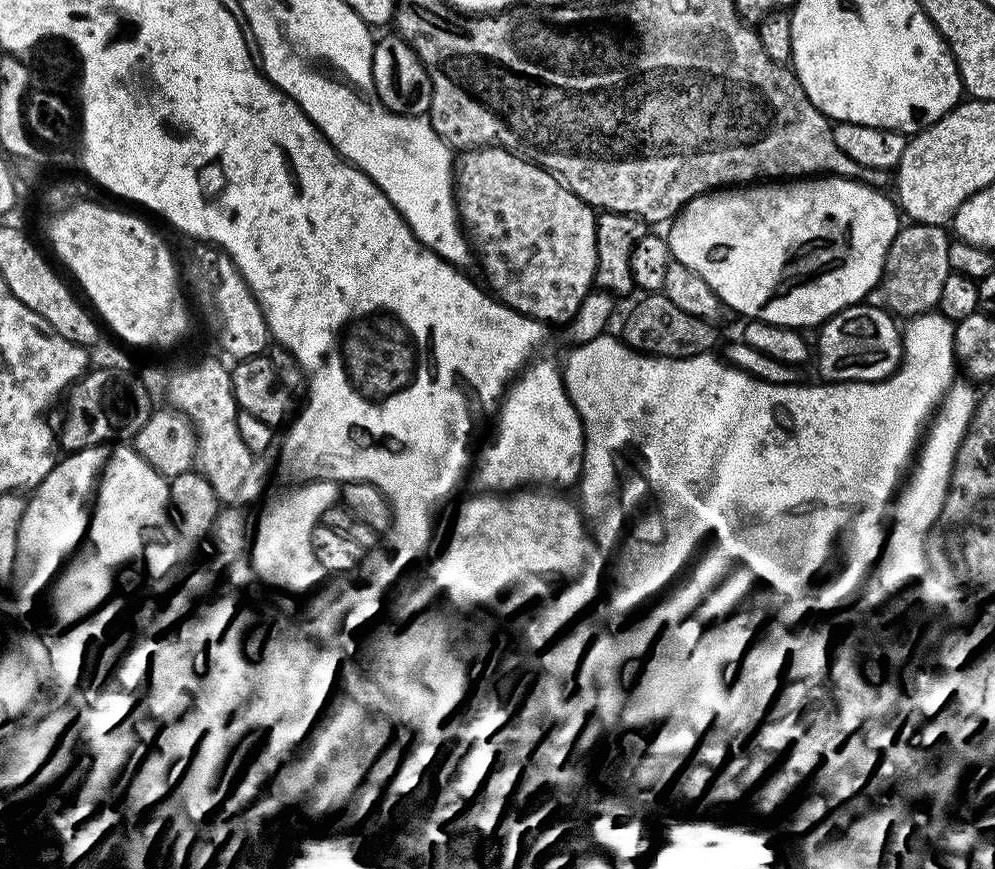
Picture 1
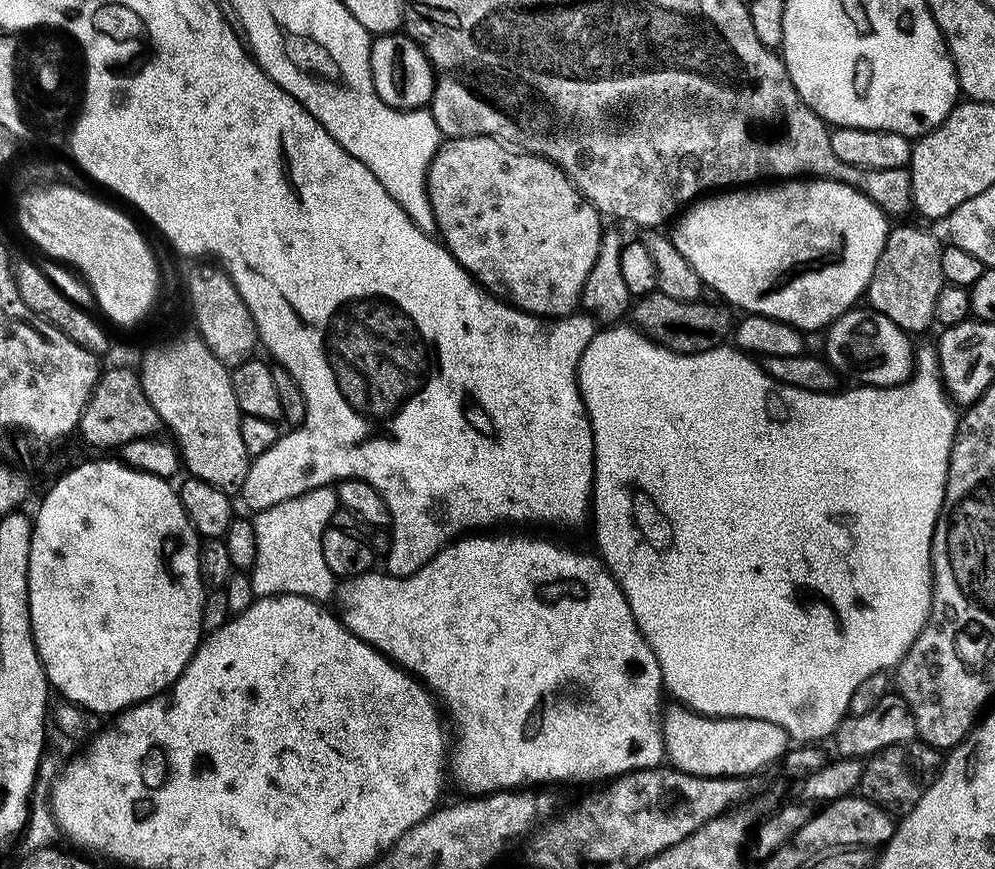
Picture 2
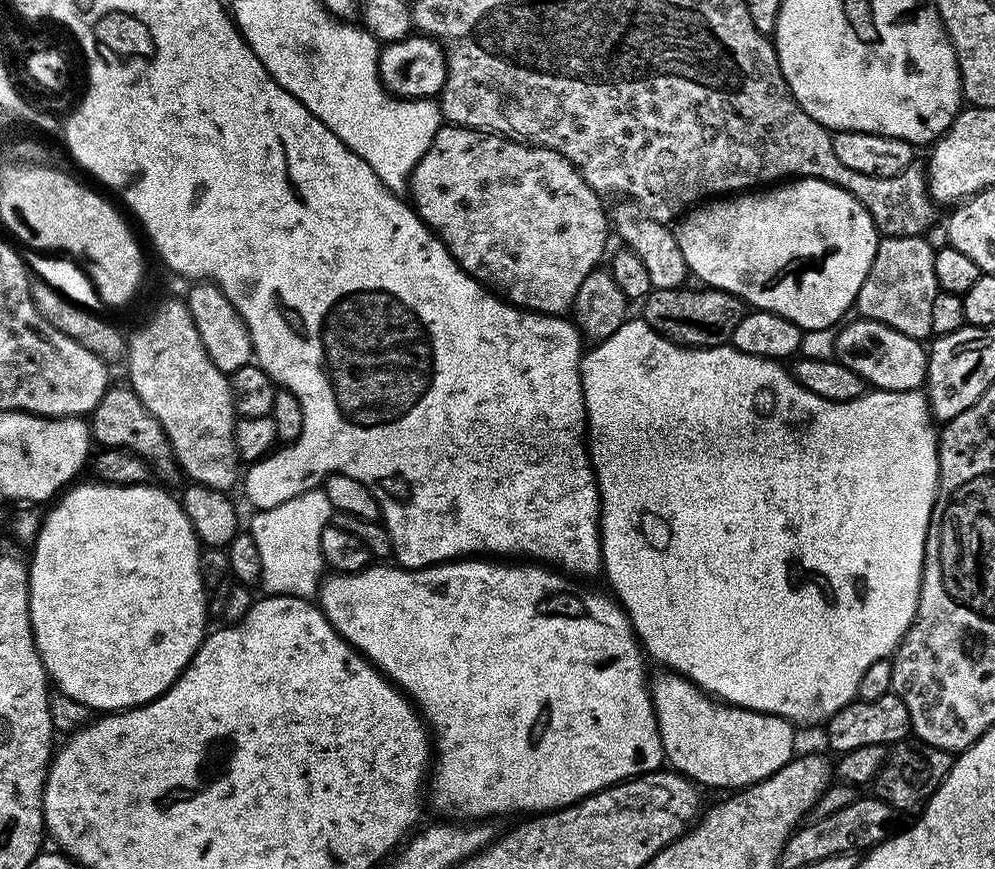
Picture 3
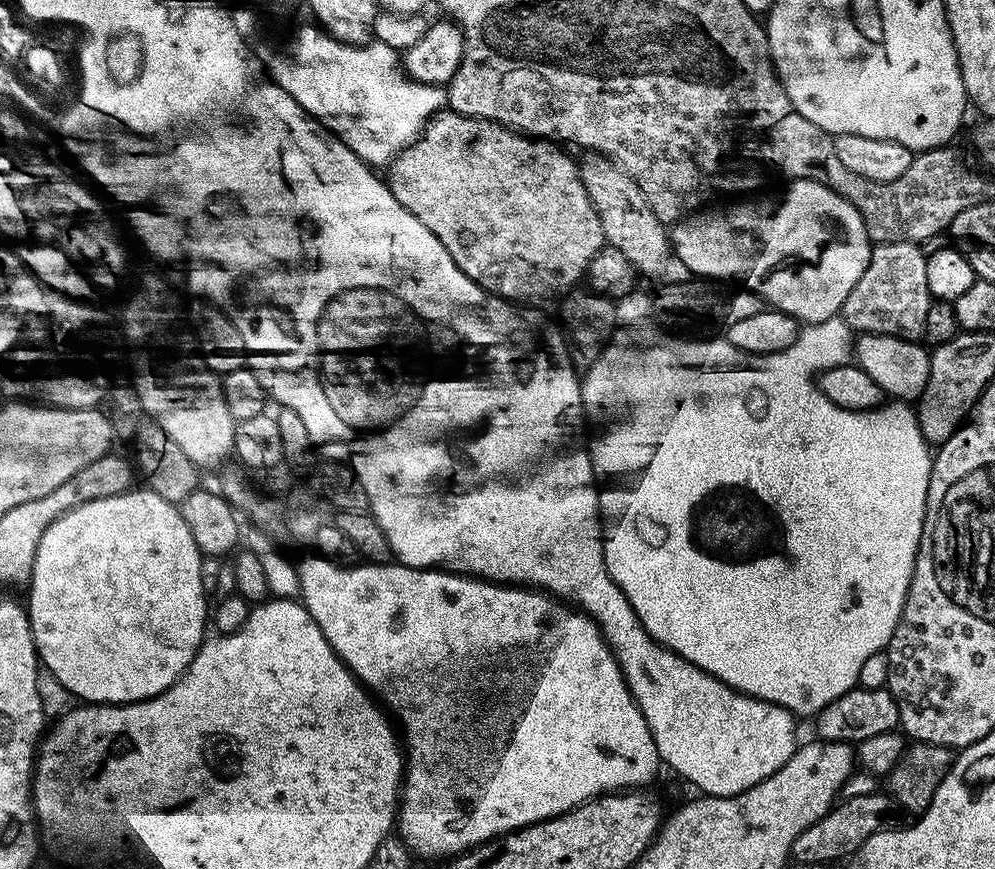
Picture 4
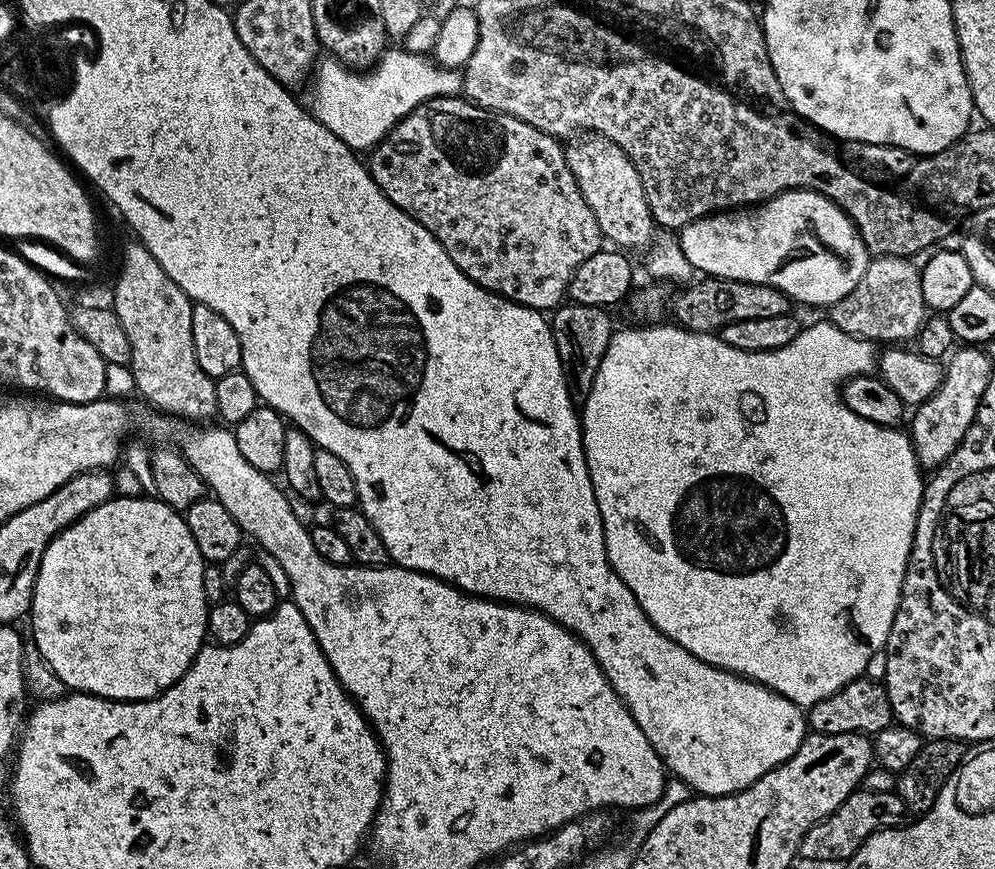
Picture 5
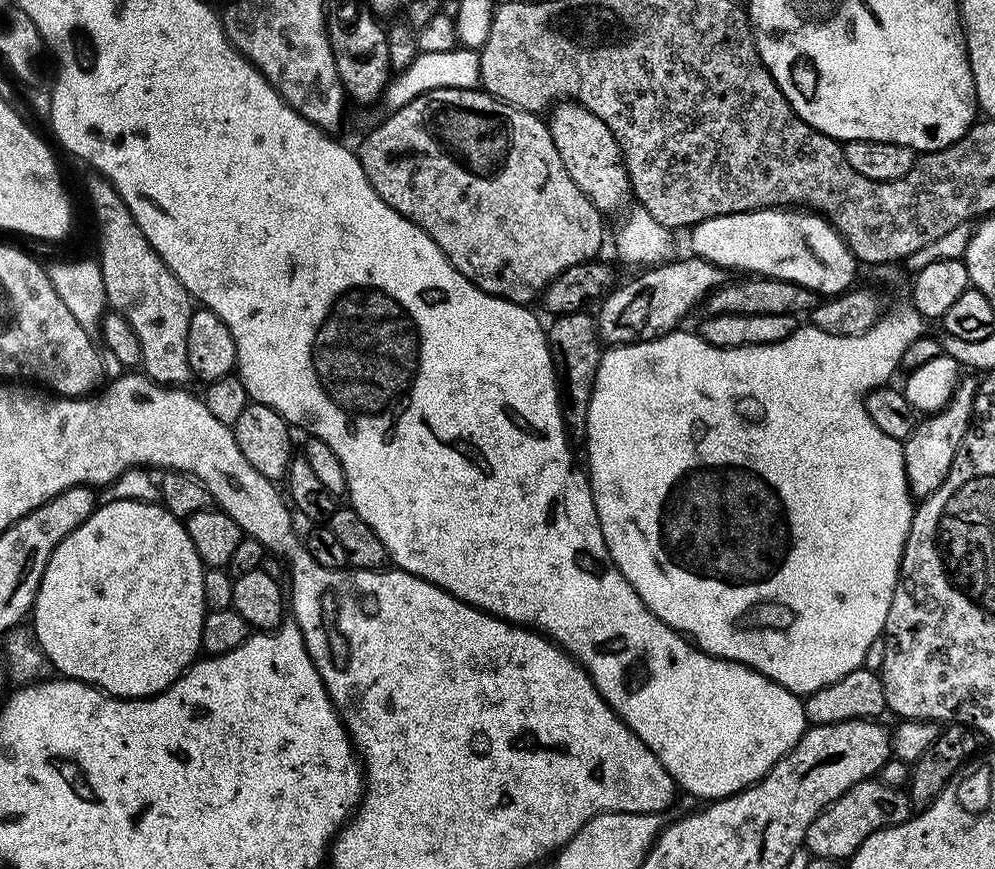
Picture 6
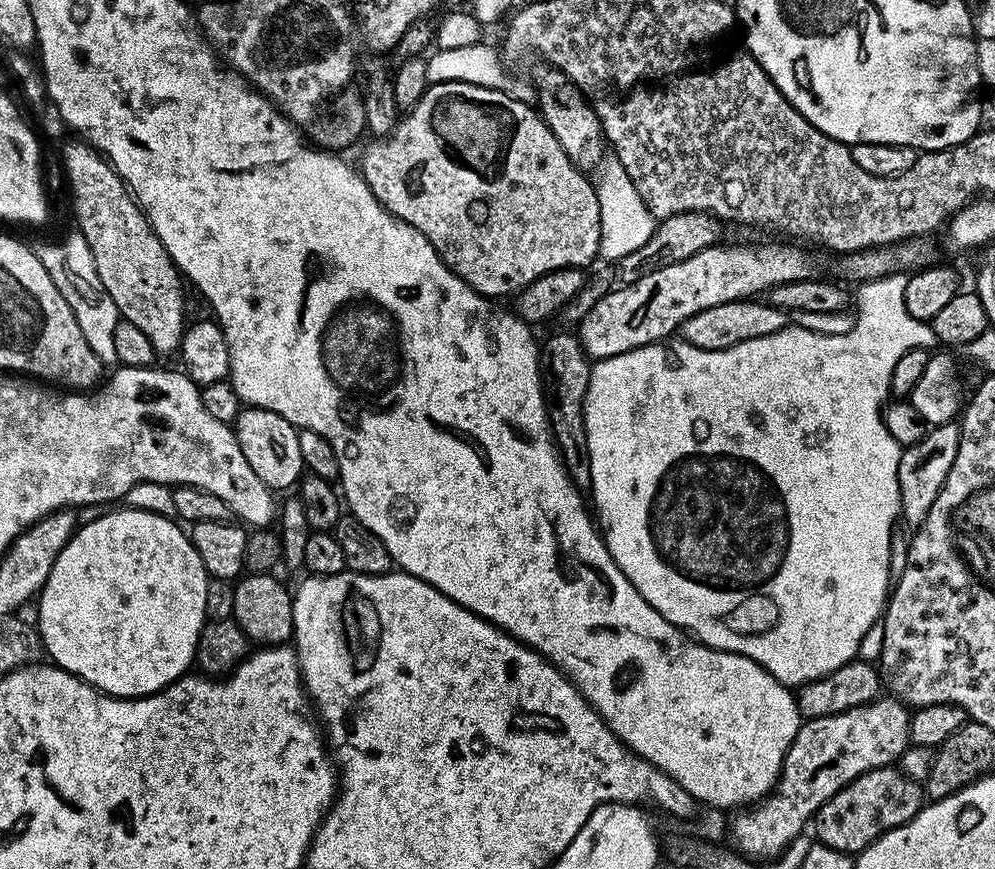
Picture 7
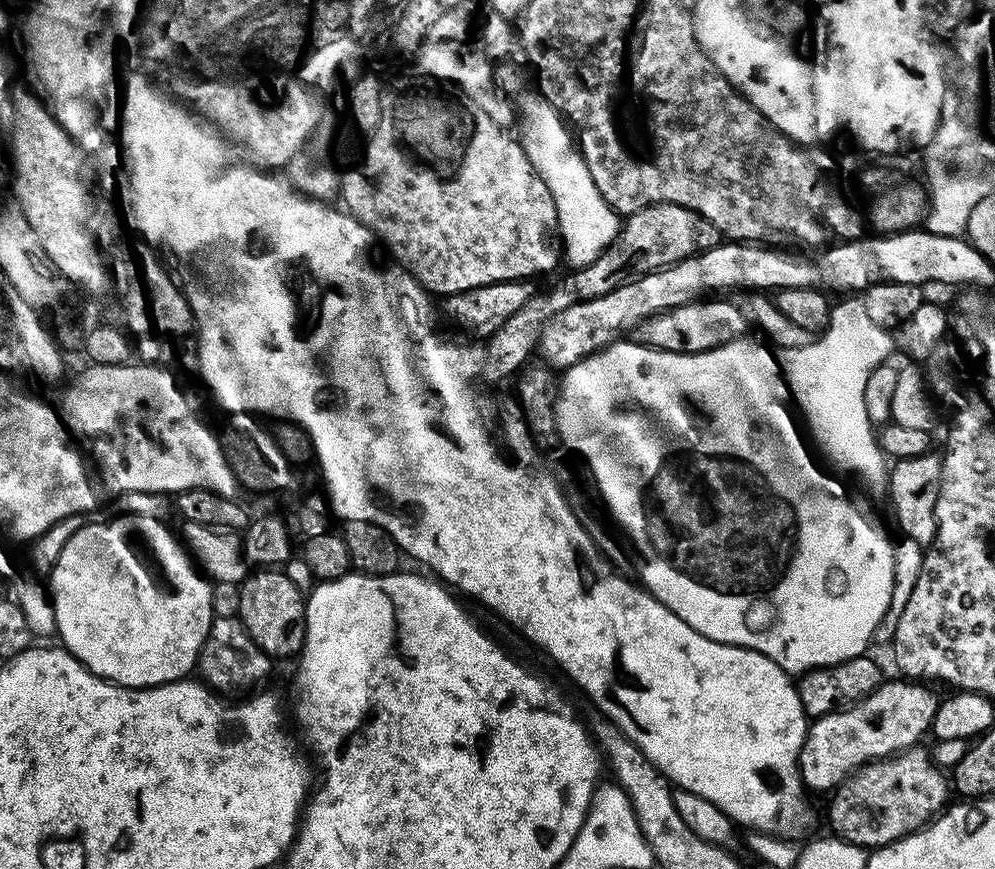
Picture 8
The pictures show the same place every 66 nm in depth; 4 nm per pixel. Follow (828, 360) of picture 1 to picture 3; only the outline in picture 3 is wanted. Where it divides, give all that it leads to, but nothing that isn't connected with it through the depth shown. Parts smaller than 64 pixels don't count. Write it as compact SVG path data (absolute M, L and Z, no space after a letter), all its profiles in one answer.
M855 319L848 323L836 338L834 354L838 362L859 375L863 381L872 382L872 386L879 391L907 392L921 389L928 372L928 352L923 343L884 323Z

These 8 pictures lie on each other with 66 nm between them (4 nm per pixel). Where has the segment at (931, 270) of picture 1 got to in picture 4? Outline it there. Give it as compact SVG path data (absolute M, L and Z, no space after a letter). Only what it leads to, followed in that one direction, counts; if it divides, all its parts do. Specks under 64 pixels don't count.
M910 242L873 247L869 266L858 278L842 309L842 319L849 329L860 334L899 336L913 342L925 335L927 315L934 299L927 288L928 256L924 251L921 245Z

